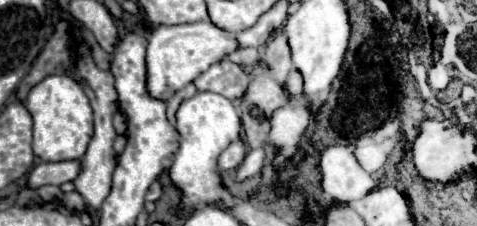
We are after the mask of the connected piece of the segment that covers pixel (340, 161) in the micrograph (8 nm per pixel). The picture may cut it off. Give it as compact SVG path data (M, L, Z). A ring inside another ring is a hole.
M354 144L328 146L320 154L318 170L322 174L322 190L340 204L360 200L376 186L372 176L358 164L354 150Z

